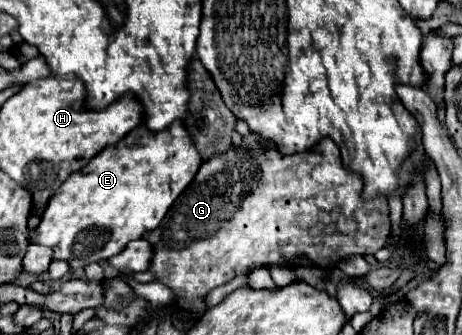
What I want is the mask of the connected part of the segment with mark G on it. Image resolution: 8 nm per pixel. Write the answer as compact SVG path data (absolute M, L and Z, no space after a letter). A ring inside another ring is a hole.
M256 133L242 137L242 143L244 147L234 147L234 151L226 151L222 157L210 157L196 173L192 185L170 207L160 227L144 235L144 239L154 245L150 269L156 273L156 279L174 289L176 307L198 315L206 311L204 295L236 275L248 273L252 265L268 267L282 261L294 263L296 259L306 257L326 269L348 255L376 253L384 247L390 233L388 199L384 195L378 195L372 201L362 197L364 181L360 173L342 165L340 149L330 137L314 145L314 149L294 155L278 153L272 141L266 141Z

